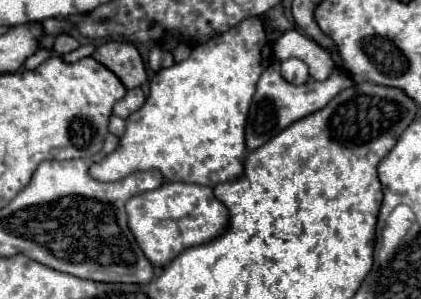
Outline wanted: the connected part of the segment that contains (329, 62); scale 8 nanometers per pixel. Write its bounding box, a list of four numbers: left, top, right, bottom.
[274,30,336,80]

